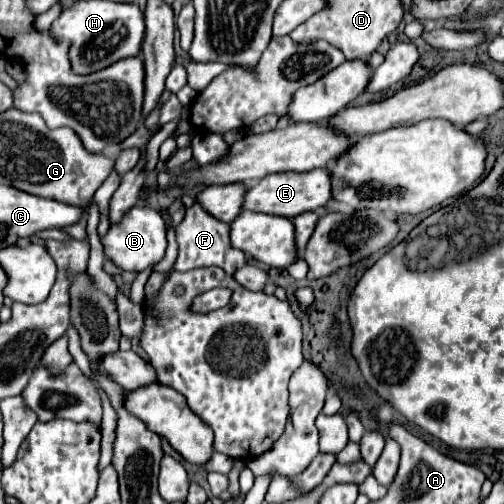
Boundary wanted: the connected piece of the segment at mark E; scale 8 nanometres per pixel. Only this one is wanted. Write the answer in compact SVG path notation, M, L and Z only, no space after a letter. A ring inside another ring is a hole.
M314 169L308 173L274 173L258 183L250 185L244 195L242 209L248 211L258 211L258 213L272 213L272 215L282 215L288 219L294 219L300 213L306 211L316 211L318 207L326 205L330 201L330 175L328 169Z

